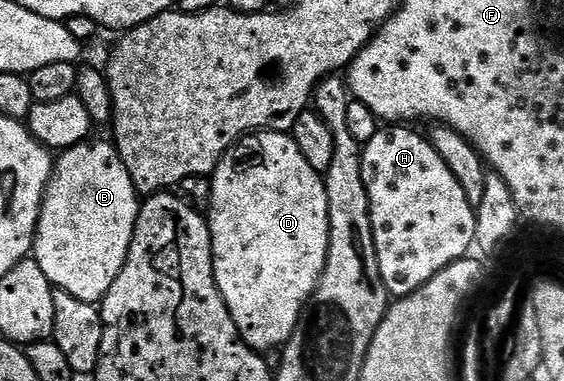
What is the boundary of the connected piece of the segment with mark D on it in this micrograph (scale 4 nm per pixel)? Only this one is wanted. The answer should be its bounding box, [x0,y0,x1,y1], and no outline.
[206,131,330,353]

